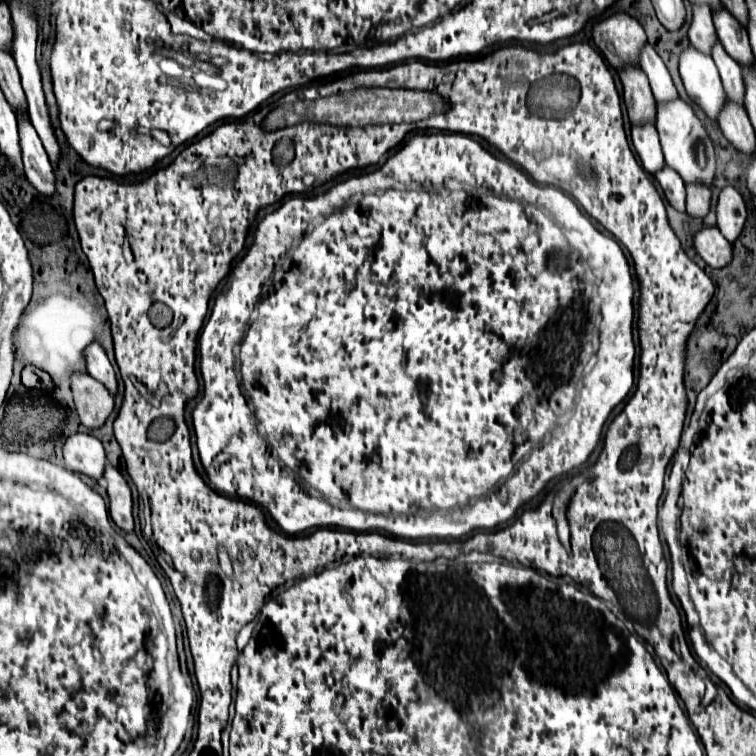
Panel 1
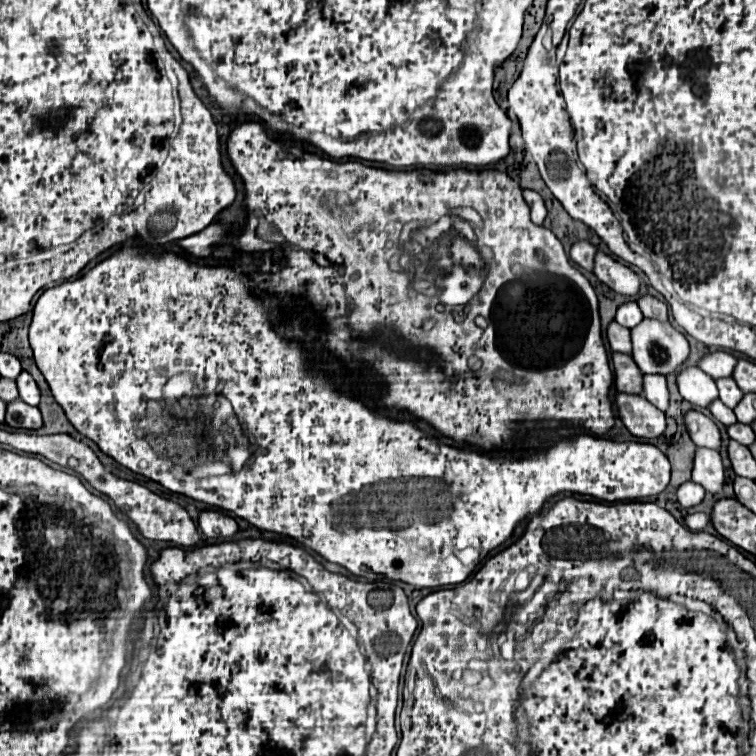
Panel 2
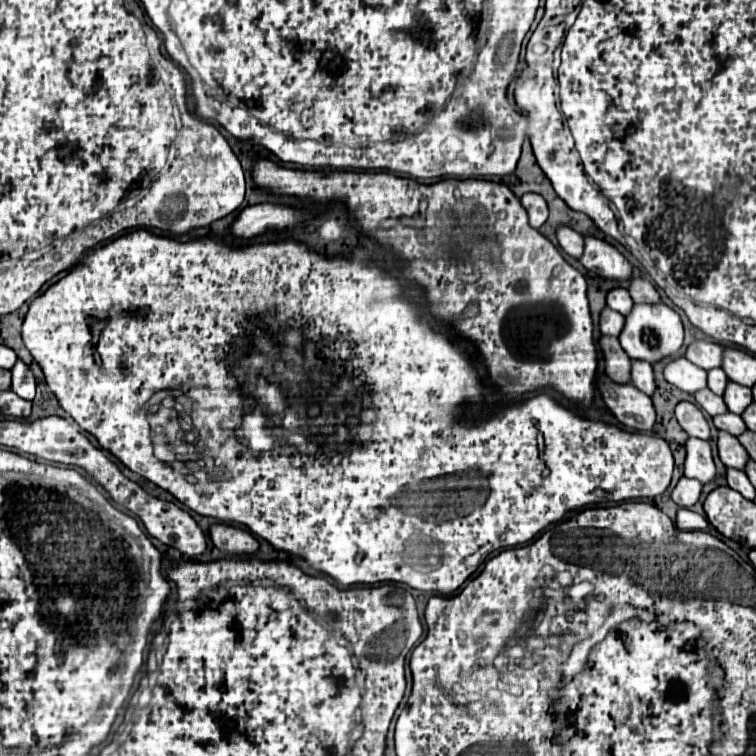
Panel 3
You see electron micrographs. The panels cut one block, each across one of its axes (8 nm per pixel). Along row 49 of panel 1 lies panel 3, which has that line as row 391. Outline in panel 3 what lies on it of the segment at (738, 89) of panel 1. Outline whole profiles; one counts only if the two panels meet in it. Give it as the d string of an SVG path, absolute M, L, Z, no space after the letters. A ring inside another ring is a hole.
M712 368L712 370L708 372L708 388L710 388L714 394L722 396L724 390L726 390L726 384L728 384L728 380L726 380L726 374L722 372L722 368Z

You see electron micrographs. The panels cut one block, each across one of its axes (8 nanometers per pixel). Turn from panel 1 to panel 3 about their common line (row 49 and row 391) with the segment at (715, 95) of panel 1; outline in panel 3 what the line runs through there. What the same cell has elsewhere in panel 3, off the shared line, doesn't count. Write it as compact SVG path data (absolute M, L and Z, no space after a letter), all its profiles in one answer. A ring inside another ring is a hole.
M684 356L664 366L664 378L688 394L706 388L706 372L702 372L702 368L698 368L696 364L690 364L690 360L686 360Z

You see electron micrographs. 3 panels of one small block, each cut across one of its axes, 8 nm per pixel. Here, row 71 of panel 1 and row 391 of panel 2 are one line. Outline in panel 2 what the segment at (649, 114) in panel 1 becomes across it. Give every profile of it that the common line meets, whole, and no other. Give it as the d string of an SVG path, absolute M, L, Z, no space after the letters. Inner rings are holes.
M614 352L614 376L616 376L616 390L626 394L642 394L642 372L634 364L632 356Z

